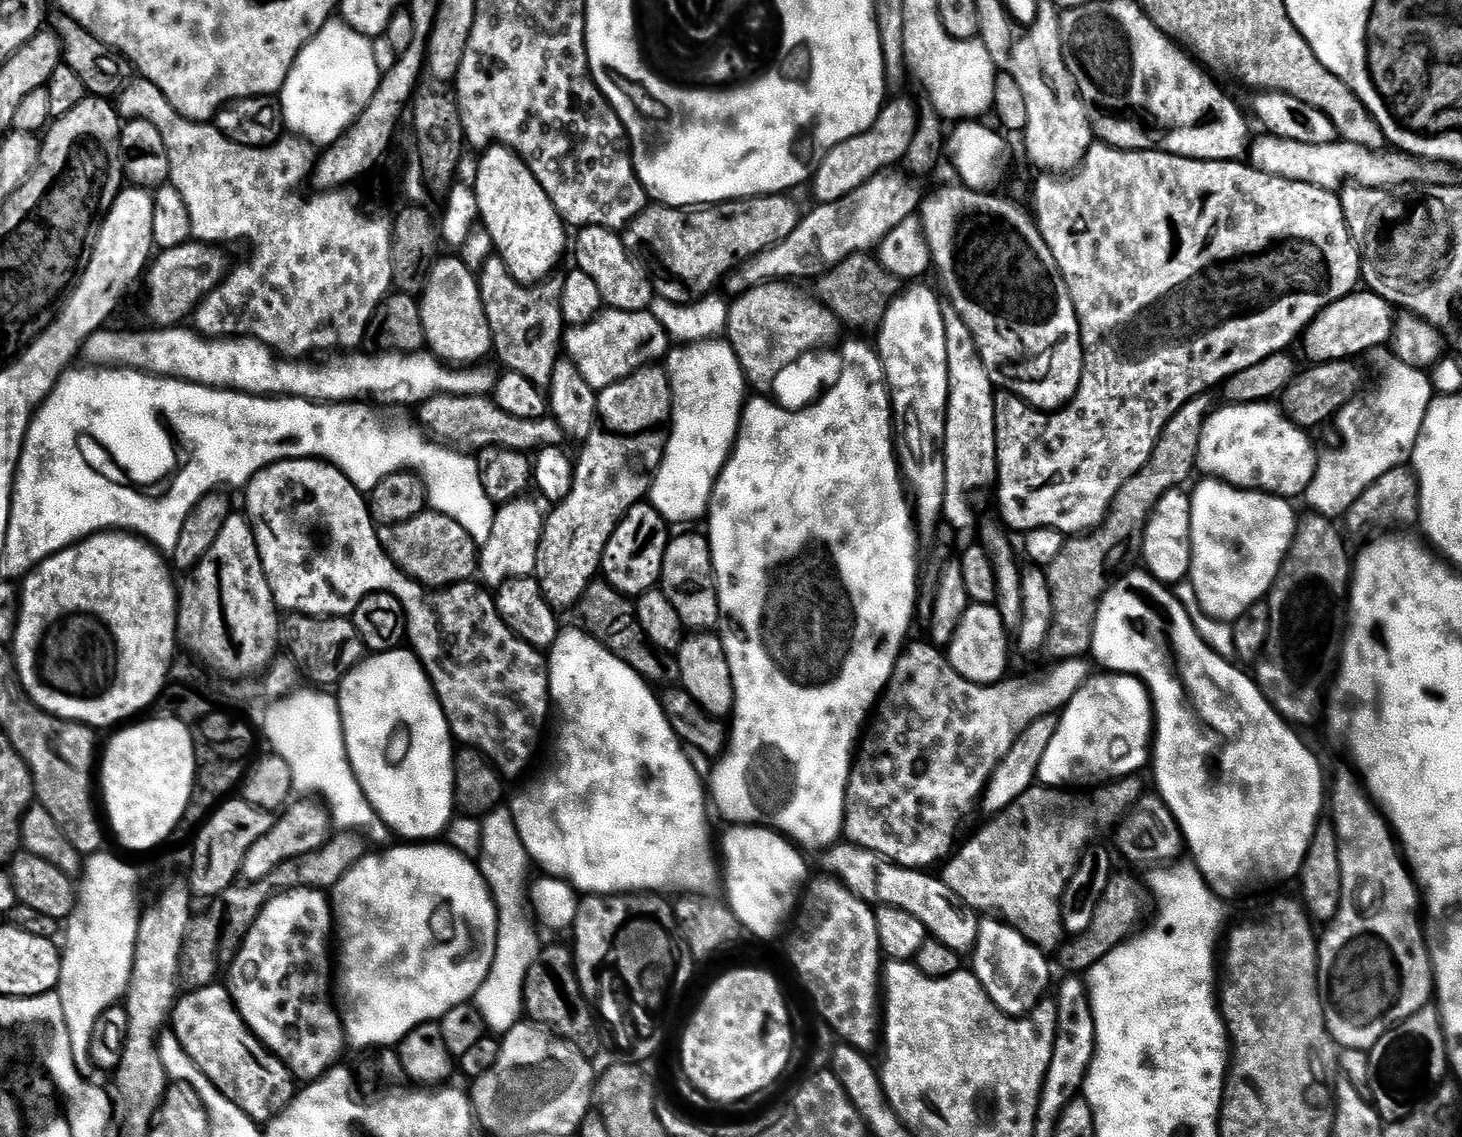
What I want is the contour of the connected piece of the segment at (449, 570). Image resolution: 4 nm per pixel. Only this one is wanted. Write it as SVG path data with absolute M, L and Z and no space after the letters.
M425 510L406 522L385 527L380 532L380 543L383 544L388 551L388 556L402 572L426 588L433 590L449 588L452 584L471 581L478 572L478 546L472 541L470 534L466 534L466 530L462 530L462 526L458 526L458 522L454 522L454 518L441 512Z

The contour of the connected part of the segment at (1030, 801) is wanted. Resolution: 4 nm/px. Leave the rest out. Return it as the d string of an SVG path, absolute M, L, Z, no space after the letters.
M1108 782L1103 786L1097 787L1096 792L1092 796L1092 800L1088 796L1075 796L1075 791L1061 790L1058 788L1046 788L1043 786L1033 786L1027 788L1023 794L1020 795L1017 800L1010 802L1010 806L1006 806L1001 812L995 813L991 817L992 820L989 824L984 824L964 845L955 849L954 855L943 865L944 872L942 871L942 879L946 887L950 890L954 890L956 897L960 899L961 905L966 908L972 909L977 914L983 914L988 918L995 918L1003 920L1011 928L1017 928L1022 935L1035 944L1041 952L1045 954L1052 954L1059 949L1062 941L1065 939L1066 933L1064 931L1064 923L1060 921L1060 899L1064 897L1064 887L1070 882L1072 872L1076 868L1076 862L1083 854L1085 848L1089 847L1093 843L1092 840L1096 836L1096 828L1108 828L1111 829L1113 825L1117 823L1125 815L1126 807L1124 808L1124 788L1123 783L1120 782Z

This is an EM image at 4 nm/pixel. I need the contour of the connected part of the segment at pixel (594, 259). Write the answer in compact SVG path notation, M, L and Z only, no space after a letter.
M581 228L574 236L575 267L594 278L608 308L627 312L647 312L653 307L654 293L648 273L633 260L623 239L611 228Z

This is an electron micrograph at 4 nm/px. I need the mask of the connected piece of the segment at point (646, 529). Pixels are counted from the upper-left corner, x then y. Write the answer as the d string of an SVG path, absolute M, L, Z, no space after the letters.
M640 501L627 511L606 544L601 564L603 579L624 595L635 598L659 583L670 528L650 502Z

